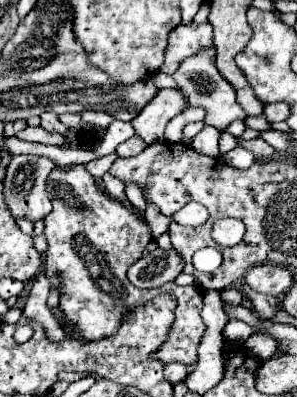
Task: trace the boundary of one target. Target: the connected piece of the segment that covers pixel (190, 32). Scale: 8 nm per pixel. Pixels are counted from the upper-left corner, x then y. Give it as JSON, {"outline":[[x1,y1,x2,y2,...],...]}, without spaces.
{"outline":[[210,22,204,24,182,24,170,34,170,46,166,50,166,60,160,66,158,72,164,74,174,74,180,66,180,62,188,56,194,56,202,48,214,46,214,36,212,36,212,26]]}

